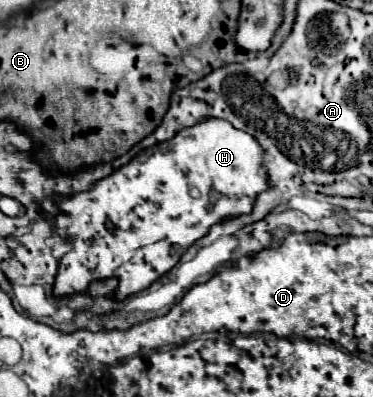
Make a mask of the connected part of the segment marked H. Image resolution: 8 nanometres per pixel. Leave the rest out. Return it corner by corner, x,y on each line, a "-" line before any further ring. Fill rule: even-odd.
207,117
195,123
195,127
185,127
179,131
175,139
167,139
167,143
157,143
155,147
145,149
143,157
133,157
127,165
121,165
111,175
103,177
93,189
81,191
77,195
53,195
53,209
43,213
53,223
55,233
73,245
73,249
59,259
53,295
63,297
87,293
89,283
103,281
105,277
115,277
119,281
117,289
113,291
115,301
123,301
129,295
147,289
159,277
169,273
177,265
181,253
189,249
197,239
207,235
211,225
225,223
253,211
259,193
269,189
269,179
263,163
265,151
259,147
259,143
255,143
253,135
231,127
227,119
-
191,187
199,191
199,197
189,195

